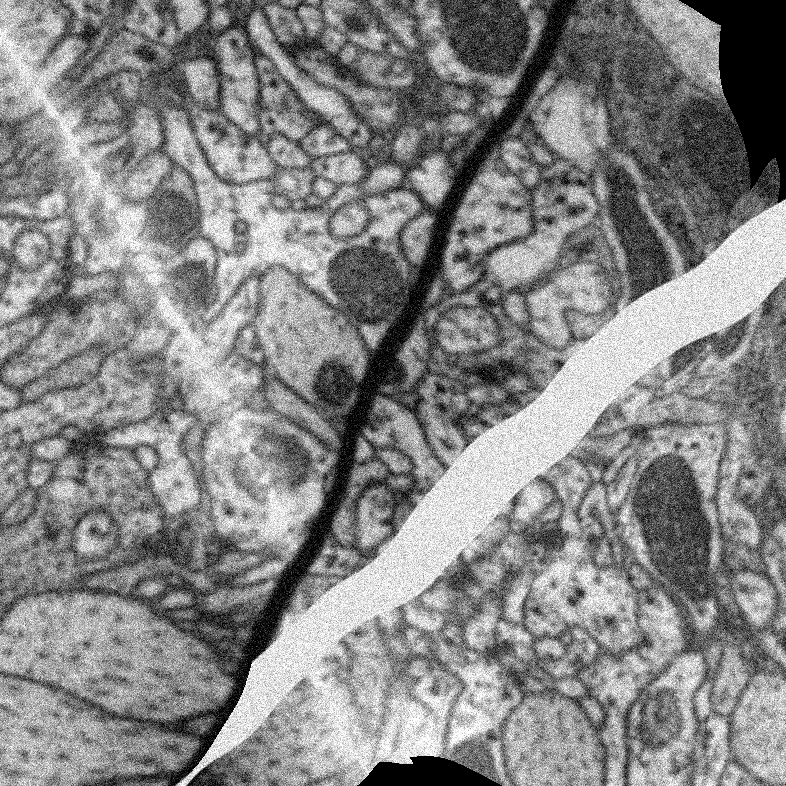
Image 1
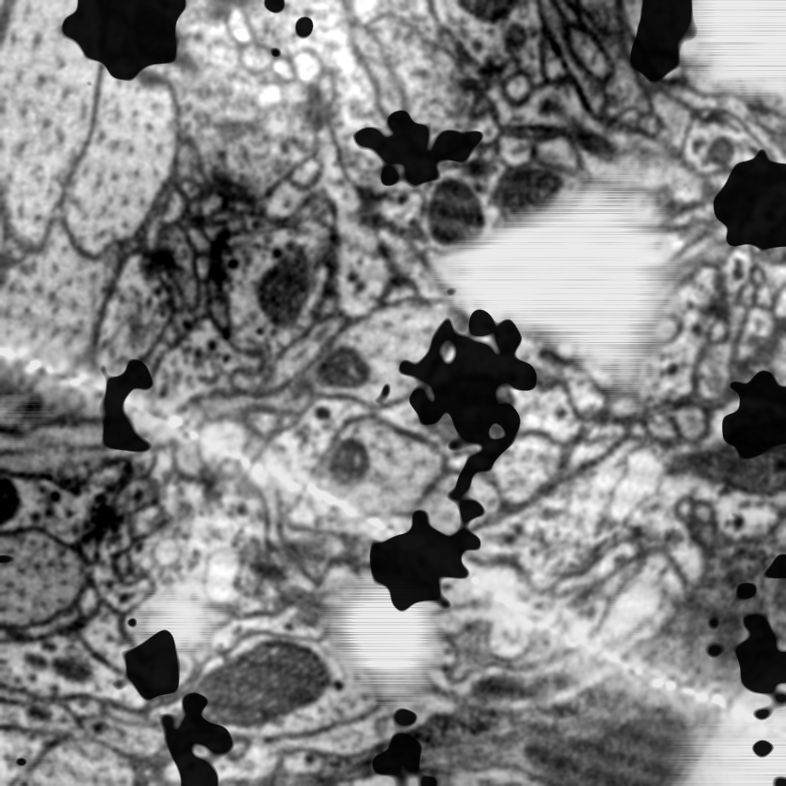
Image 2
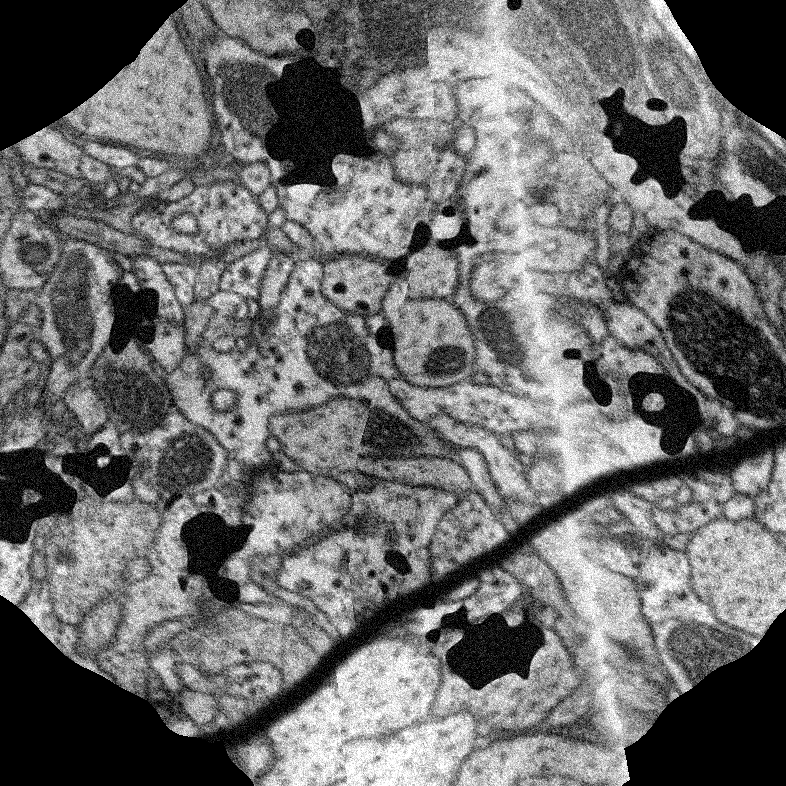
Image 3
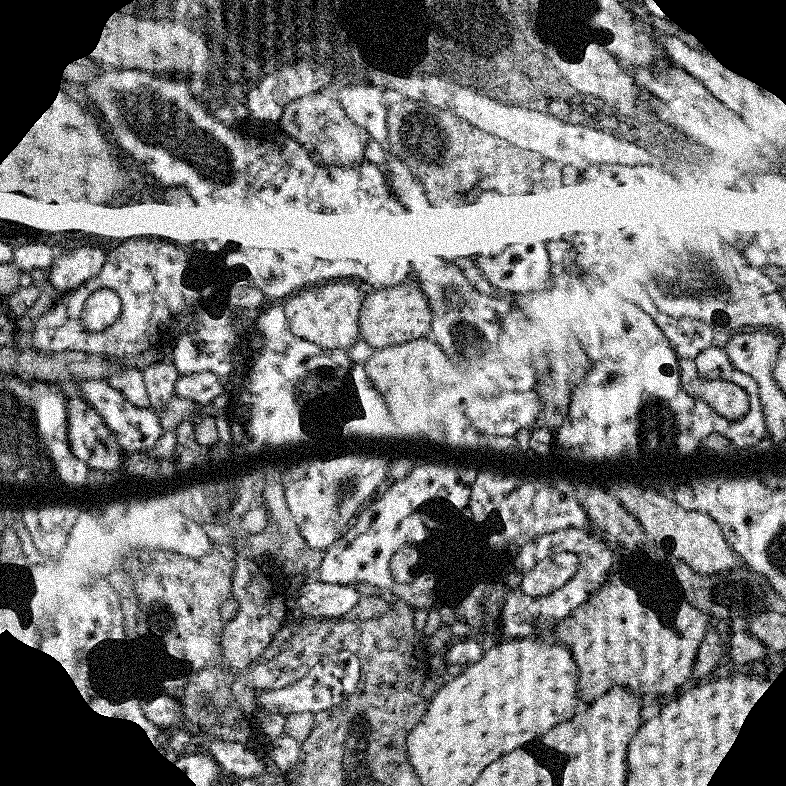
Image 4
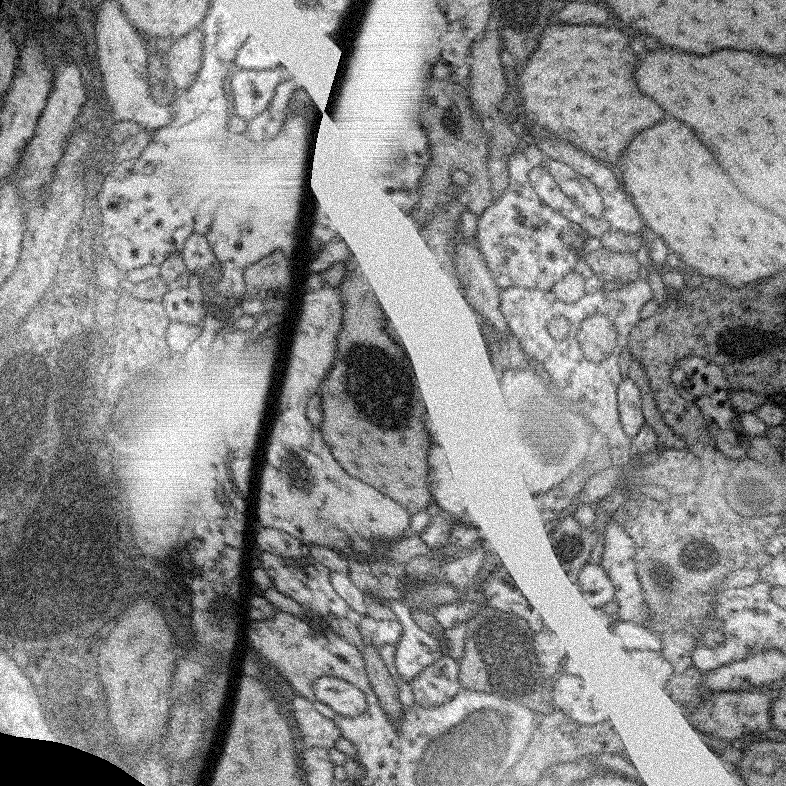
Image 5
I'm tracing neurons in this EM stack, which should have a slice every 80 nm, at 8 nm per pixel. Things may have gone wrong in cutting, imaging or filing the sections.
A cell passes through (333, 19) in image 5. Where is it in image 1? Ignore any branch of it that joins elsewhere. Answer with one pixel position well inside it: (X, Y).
(660, 735)

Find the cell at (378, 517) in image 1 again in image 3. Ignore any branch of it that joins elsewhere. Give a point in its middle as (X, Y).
(506, 467)

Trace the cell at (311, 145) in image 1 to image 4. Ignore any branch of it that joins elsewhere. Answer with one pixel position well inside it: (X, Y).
(161, 377)

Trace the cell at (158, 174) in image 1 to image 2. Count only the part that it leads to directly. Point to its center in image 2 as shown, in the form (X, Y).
(557, 151)

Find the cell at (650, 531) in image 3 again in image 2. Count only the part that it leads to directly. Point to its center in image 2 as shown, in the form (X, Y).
(144, 521)

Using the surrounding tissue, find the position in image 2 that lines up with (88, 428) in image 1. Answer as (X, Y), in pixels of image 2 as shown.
(332, 109)

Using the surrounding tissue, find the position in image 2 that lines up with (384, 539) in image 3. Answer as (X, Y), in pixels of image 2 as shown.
(259, 296)

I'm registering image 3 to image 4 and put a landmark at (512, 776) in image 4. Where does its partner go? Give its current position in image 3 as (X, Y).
(364, 758)

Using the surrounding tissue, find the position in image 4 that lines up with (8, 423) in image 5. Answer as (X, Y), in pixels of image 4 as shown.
(441, 2)

